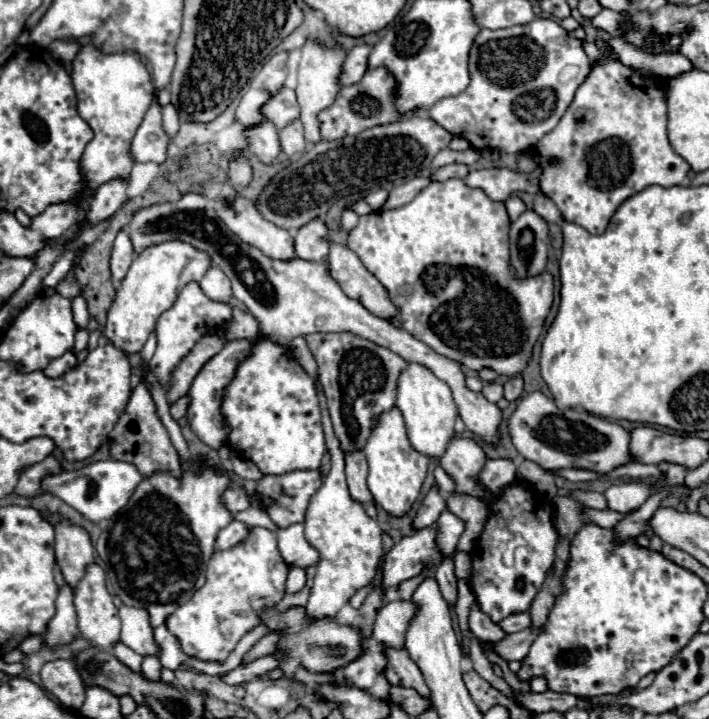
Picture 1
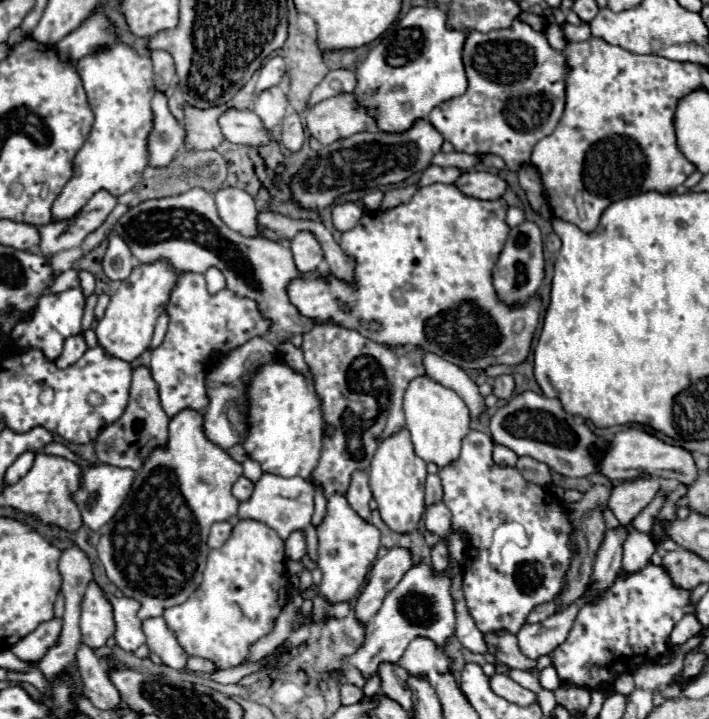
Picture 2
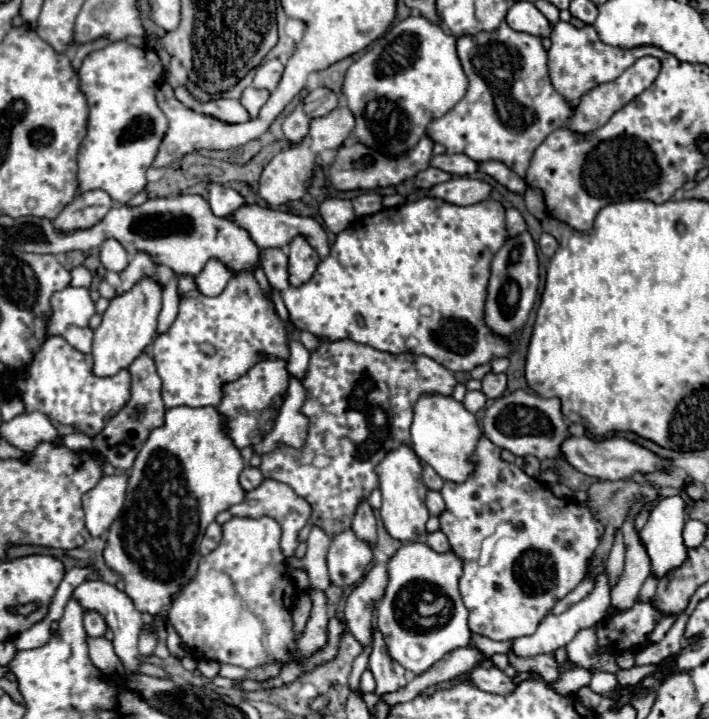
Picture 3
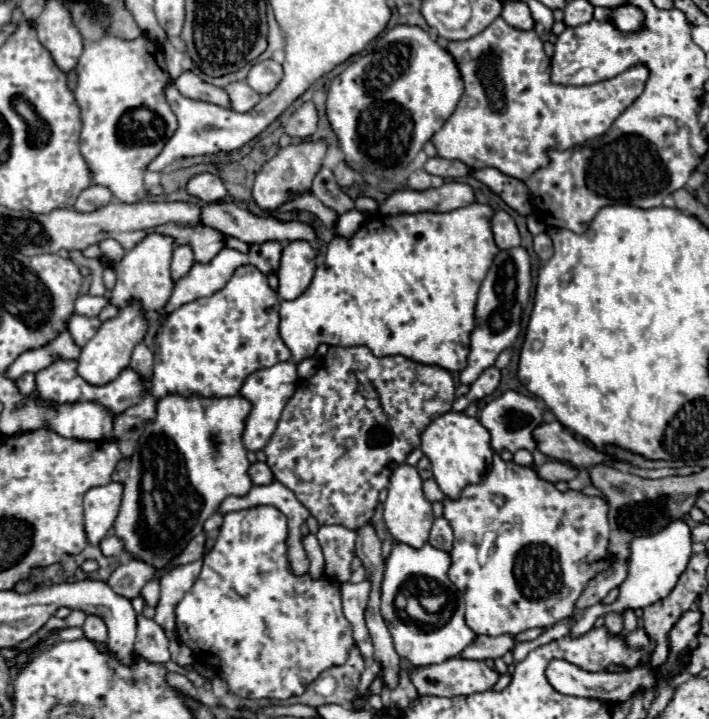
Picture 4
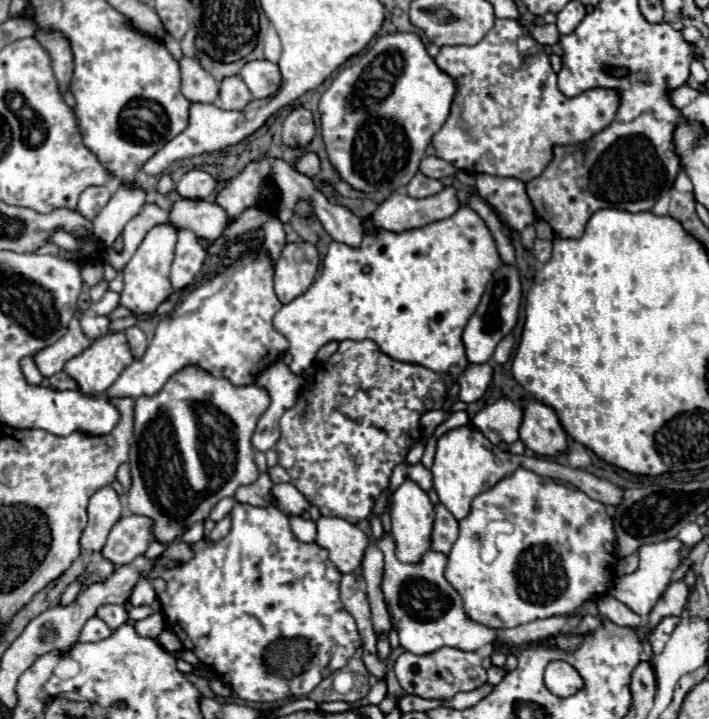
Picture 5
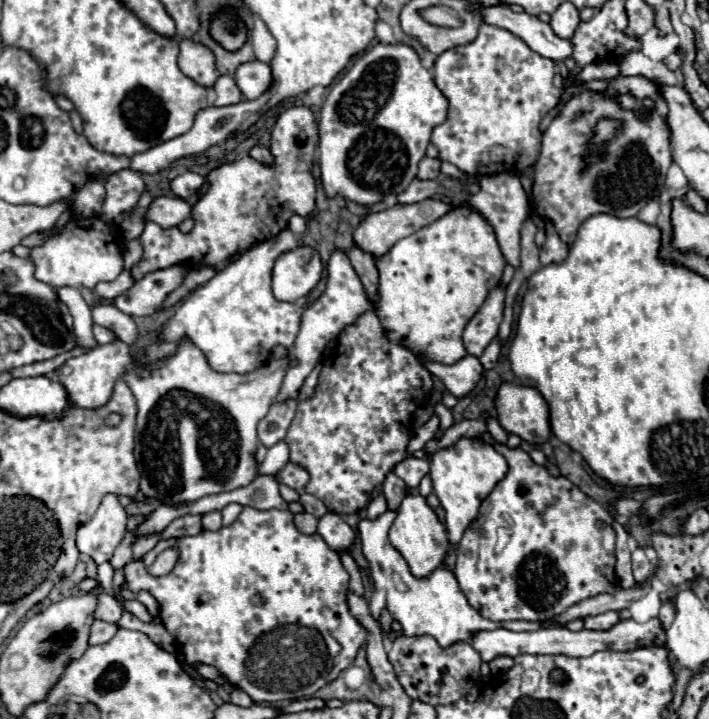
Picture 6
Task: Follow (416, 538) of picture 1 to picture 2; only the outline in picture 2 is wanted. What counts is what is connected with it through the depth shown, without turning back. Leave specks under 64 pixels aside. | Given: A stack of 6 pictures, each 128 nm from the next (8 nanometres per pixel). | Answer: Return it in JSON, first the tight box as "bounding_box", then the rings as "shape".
{"bounding_box":[356,548,414,624],"shape":[[[390,548],[374,562],[368,584],[356,602],[356,618],[362,624],[368,624],[368,620],[374,618],[386,594],[404,578],[412,566],[414,562],[408,548]]]}

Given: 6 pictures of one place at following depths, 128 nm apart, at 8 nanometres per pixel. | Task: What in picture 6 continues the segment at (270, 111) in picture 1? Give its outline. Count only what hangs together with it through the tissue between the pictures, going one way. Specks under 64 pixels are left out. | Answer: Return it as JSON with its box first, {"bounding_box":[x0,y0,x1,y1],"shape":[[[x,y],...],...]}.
{"bounding_box":[214,76,244,106],"shape":[[[220,76],[218,82],[214,84],[214,92],[216,92],[216,100],[214,100],[216,106],[230,106],[230,104],[238,104],[244,100],[232,76]]]}

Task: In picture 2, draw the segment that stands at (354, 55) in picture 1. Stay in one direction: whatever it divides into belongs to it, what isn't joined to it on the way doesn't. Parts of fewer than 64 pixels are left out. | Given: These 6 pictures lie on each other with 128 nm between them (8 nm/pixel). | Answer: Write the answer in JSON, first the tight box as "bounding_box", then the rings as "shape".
{"bounding_box":[310,68,356,102],"shape":[[[338,68],[338,70],[330,70],[326,74],[326,78],[314,88],[310,102],[322,102],[326,98],[332,98],[340,92],[352,92],[356,88],[356,70],[346,70],[346,68]]]}

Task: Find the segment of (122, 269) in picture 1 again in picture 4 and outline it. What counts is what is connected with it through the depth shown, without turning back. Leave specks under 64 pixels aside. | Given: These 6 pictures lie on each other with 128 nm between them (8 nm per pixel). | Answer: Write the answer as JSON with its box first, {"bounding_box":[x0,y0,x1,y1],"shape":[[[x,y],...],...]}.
{"bounding_box":[100,240,124,264],"shape":[[[104,240],[102,244],[100,244],[100,250],[102,250],[102,256],[108,260],[108,262],[112,262],[112,264],[116,264],[116,262],[120,262],[122,258],[124,258],[124,248],[116,242],[116,240]]]}

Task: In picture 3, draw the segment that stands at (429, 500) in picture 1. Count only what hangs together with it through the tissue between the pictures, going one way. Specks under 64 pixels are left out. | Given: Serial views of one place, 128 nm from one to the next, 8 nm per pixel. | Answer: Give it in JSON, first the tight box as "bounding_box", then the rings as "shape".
{"bounding_box":[424,466,444,490],"shape":[[[424,466],[424,484],[428,490],[440,490],[444,486],[444,480],[430,468],[430,466]]]}

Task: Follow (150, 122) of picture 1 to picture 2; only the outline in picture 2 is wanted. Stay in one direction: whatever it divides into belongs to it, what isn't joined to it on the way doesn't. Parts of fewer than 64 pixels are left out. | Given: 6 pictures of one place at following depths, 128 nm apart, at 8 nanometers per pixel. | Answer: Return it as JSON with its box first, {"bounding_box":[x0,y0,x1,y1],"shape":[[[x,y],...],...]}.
{"bounding_box":[146,92,184,166],"shape":[[[162,92],[154,94],[152,100],[152,114],[154,114],[154,126],[148,134],[146,148],[148,148],[148,164],[150,166],[168,166],[178,152],[178,148],[184,144],[184,128],[182,124],[170,114],[168,100]]]}

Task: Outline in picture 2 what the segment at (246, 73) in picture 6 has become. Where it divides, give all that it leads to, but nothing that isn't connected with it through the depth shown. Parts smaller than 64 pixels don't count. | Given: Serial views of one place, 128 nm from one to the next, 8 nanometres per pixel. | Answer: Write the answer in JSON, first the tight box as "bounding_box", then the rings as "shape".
{"bounding_box":[256,56,286,94],"shape":[[[269,56],[267,57],[258,72],[258,82],[256,82],[256,94],[276,86],[282,76],[286,72],[286,64],[284,64],[284,58],[280,56]]]}

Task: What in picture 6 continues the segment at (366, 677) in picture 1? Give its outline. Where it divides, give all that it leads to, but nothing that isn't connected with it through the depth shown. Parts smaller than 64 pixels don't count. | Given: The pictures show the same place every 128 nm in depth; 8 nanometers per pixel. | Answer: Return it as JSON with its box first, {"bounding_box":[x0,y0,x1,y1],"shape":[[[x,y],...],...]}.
{"bounding_box":[358,512,546,648],"shape":[[[386,512],[384,516],[376,520],[362,520],[358,524],[358,534],[362,542],[362,552],[370,564],[370,574],[374,580],[376,590],[386,592],[386,604],[388,610],[392,612],[394,620],[402,624],[402,634],[404,636],[432,636],[442,648],[448,648],[456,642],[470,642],[474,634],[482,630],[496,630],[496,628],[506,628],[512,632],[522,632],[522,630],[538,630],[540,626],[546,626],[542,622],[492,622],[488,618],[482,618],[466,600],[466,596],[460,592],[456,576],[452,570],[442,564],[438,566],[430,576],[426,578],[416,578],[406,560],[400,556],[396,548],[392,548],[388,540],[388,530],[392,526],[392,520],[396,518],[394,512]]]}

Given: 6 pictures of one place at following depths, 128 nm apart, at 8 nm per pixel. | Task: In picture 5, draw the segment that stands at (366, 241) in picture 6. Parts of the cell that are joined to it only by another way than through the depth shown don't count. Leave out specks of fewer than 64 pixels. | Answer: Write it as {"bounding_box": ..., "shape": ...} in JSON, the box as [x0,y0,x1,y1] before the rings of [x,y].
{"bounding_box":[364,186,460,232],"shape":[[[446,186],[440,194],[428,198],[412,198],[408,194],[390,194],[364,224],[366,232],[372,228],[384,228],[390,232],[404,232],[412,228],[422,228],[430,222],[444,220],[460,208],[456,188]]]}

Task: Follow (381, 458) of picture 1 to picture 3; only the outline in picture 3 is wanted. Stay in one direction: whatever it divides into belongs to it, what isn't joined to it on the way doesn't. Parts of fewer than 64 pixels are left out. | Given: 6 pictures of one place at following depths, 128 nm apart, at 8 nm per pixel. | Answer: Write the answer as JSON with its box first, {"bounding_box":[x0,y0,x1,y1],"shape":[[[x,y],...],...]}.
{"bounding_box":[376,444,428,540],"shape":[[[400,444],[398,448],[390,450],[386,458],[376,466],[376,474],[380,480],[380,492],[382,492],[382,506],[380,516],[388,530],[388,534],[396,540],[416,540],[426,534],[426,522],[428,522],[428,508],[426,508],[426,492],[428,488],[422,482],[422,464],[418,456],[414,454],[412,446]]]}

